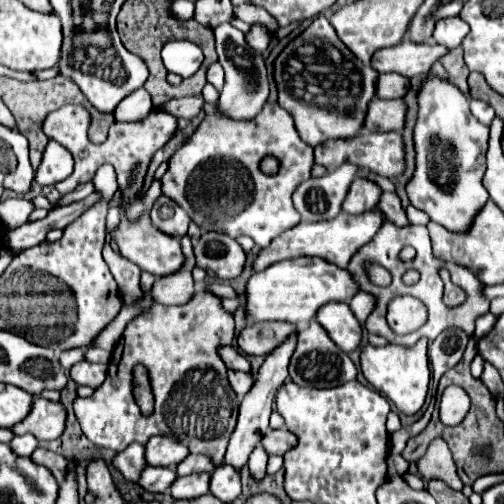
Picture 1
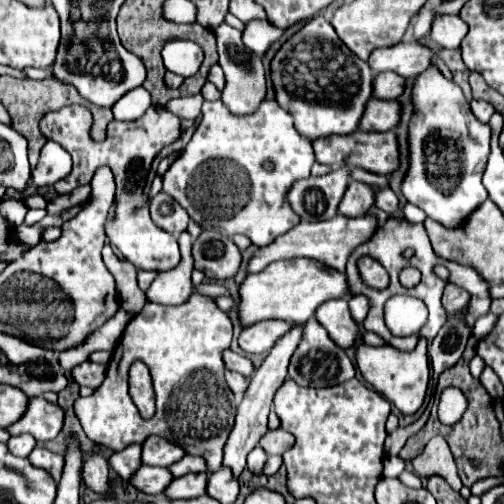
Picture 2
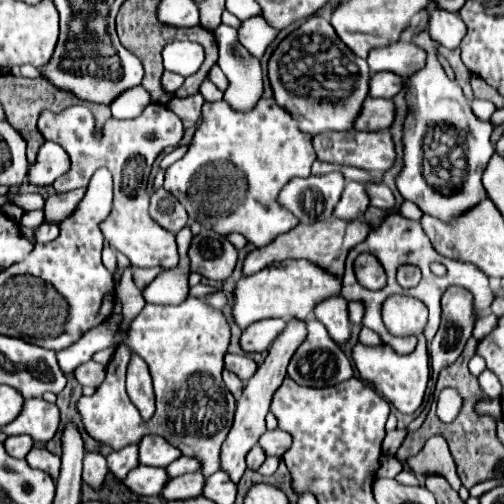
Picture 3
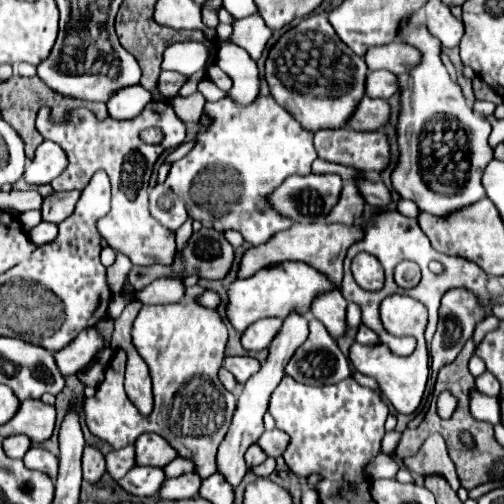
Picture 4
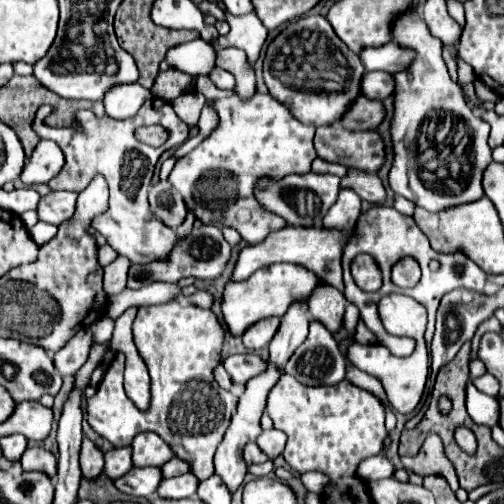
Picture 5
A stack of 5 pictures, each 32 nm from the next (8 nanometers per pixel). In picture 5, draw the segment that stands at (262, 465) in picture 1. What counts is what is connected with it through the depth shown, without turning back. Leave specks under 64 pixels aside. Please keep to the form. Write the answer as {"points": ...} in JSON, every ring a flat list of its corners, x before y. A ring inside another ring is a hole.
{"points":[[248,442,248,444,244,446,244,460,246,460,248,464,258,464,258,462,266,462,268,456,264,456,264,452,262,452,254,442]]}

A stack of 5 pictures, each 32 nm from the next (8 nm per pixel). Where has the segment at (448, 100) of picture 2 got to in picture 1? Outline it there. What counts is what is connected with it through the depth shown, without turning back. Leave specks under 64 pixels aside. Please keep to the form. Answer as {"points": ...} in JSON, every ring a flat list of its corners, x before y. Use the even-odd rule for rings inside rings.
{"points":[[428,72,418,92,418,116,414,126,416,168,406,184,412,206,424,210,430,220,452,232,468,230,472,216,486,204,488,192,482,186,488,152,488,126,480,124,468,106,468,98,448,80]]}

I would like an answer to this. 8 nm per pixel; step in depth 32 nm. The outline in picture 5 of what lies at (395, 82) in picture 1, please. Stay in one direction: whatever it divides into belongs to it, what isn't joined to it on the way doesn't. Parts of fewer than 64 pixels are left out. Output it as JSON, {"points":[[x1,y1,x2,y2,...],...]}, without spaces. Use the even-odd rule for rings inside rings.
{"points":[[368,72,362,76,360,82,360,94,372,98,372,100,382,100,392,94,392,74,388,72]]}

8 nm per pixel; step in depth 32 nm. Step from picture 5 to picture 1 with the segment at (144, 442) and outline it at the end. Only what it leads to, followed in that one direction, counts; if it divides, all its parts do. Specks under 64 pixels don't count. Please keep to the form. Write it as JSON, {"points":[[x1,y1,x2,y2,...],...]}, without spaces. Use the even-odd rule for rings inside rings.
{"points":[[152,436,144,448,146,464,150,466,176,466,188,456,188,448,184,448,184,444,166,436]]}

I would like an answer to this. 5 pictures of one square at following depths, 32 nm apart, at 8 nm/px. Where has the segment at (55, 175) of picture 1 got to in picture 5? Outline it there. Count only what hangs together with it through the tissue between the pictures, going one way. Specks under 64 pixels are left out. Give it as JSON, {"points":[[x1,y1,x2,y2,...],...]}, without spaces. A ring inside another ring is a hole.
{"points":[[40,140,32,150,32,154,26,158,20,180,26,186,38,182,46,184,50,178,56,176,56,172,60,172,62,166,64,166,64,154,58,148,58,144,52,140]]}

